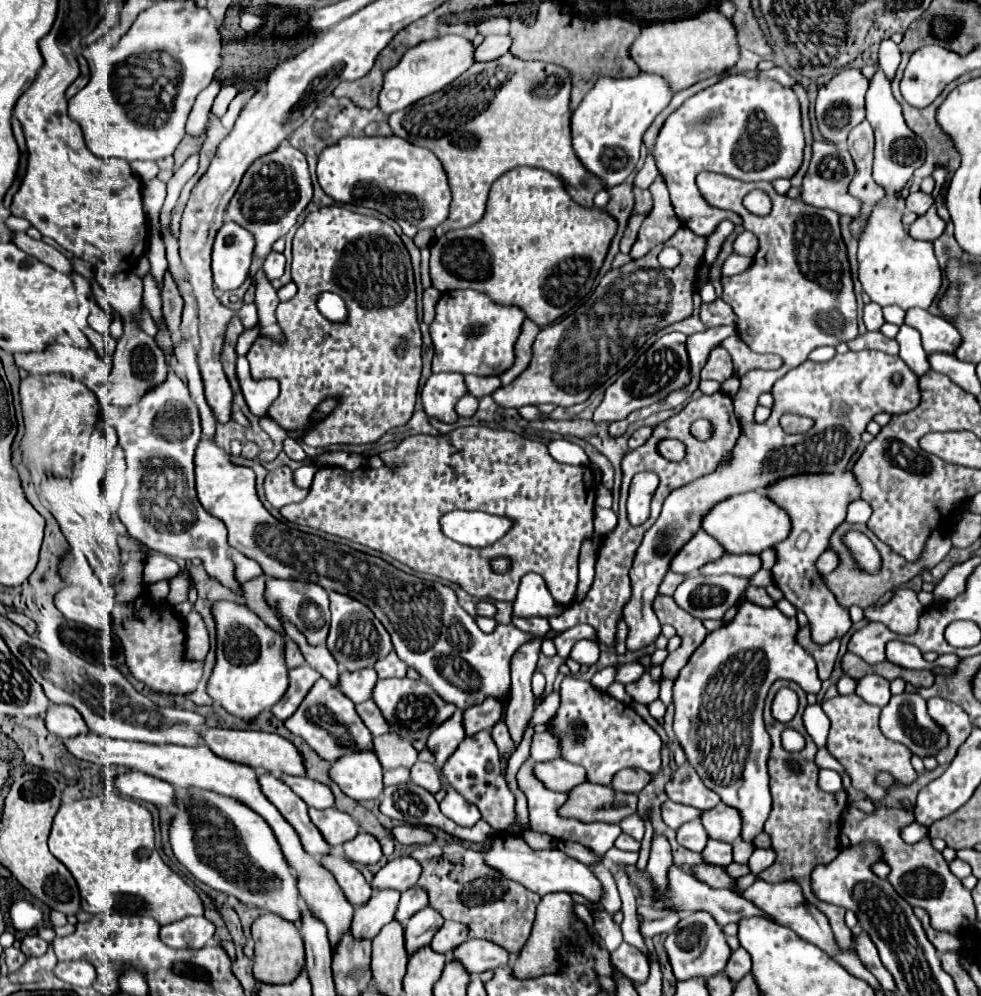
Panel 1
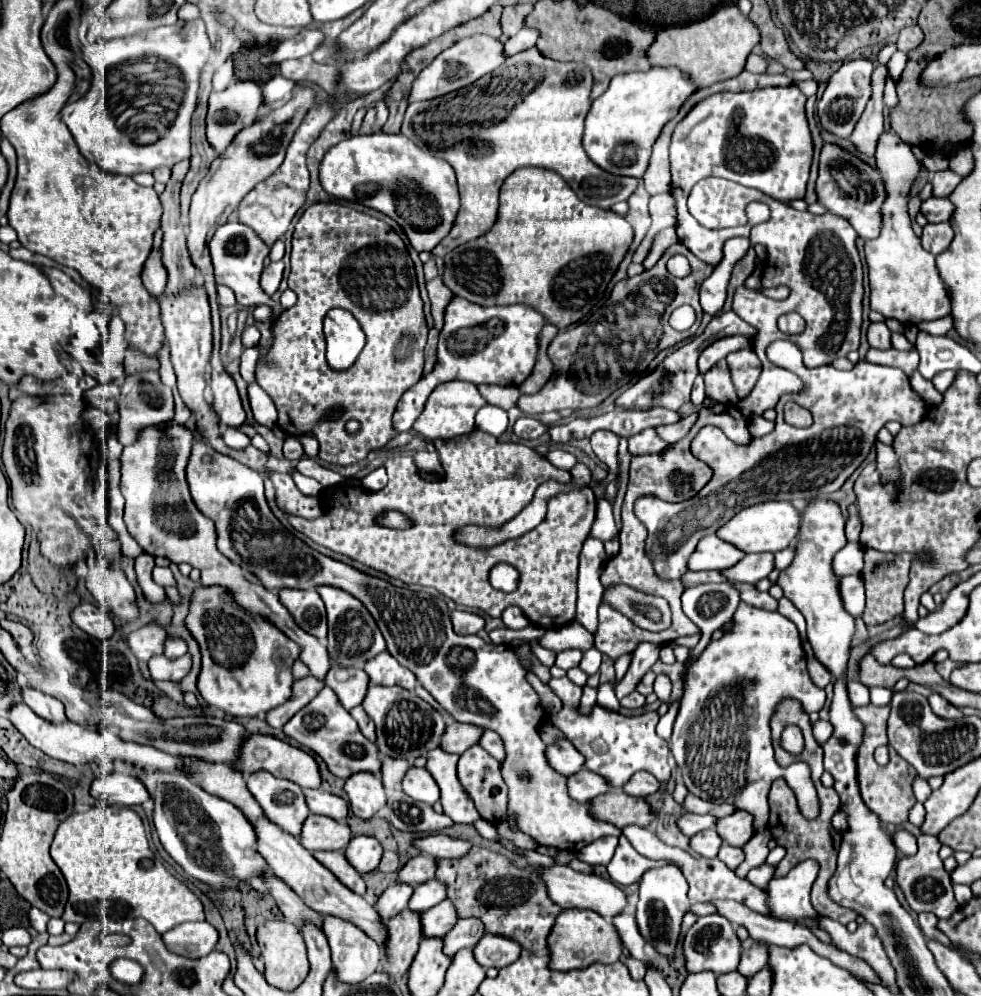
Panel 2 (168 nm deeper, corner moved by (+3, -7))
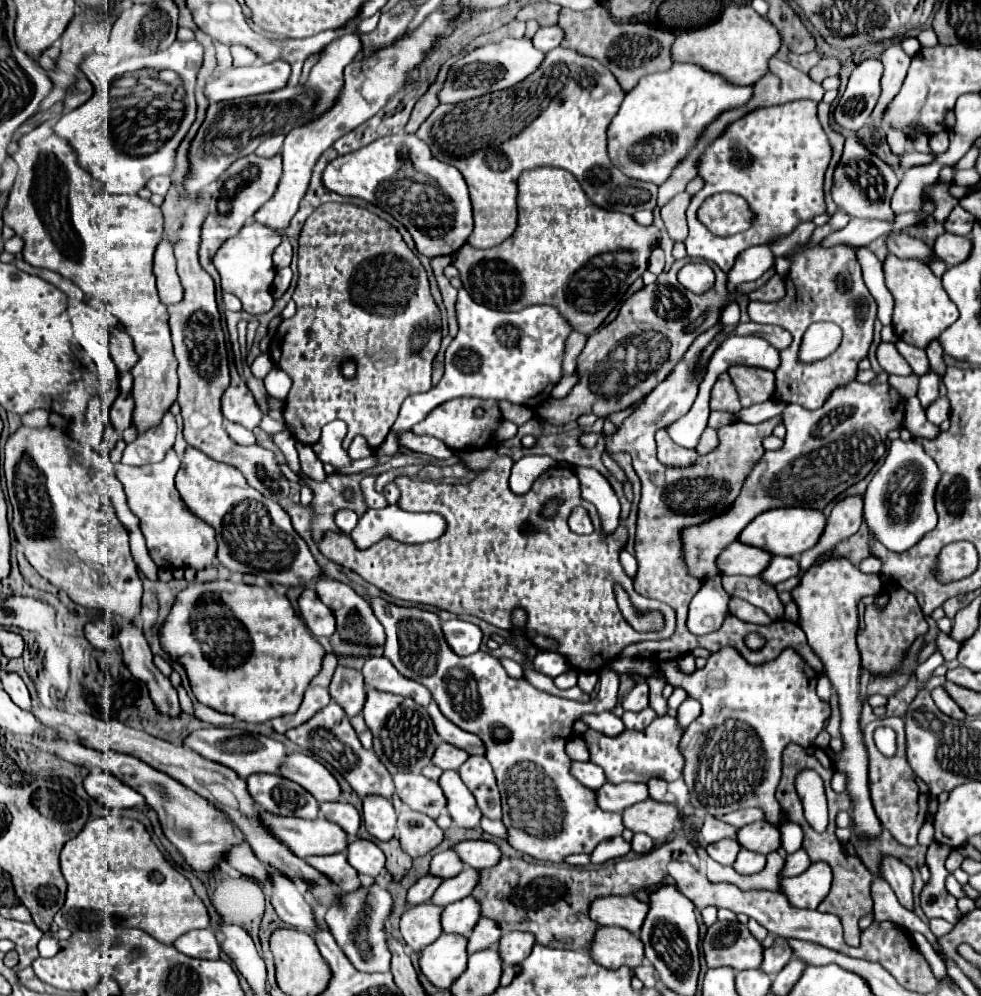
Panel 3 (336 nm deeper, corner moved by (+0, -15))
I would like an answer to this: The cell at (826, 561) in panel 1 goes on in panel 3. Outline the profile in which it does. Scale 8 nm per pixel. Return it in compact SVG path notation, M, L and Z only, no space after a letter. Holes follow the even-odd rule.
M869 557L869 559L861 561L861 565L859 565L859 569L863 573L875 573L875 575L881 575L881 567L883 567L883 561L877 557Z

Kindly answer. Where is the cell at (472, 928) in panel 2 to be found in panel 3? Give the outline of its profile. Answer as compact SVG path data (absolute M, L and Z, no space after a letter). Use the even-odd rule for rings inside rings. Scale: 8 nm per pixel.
M481 917L479 923L475 925L475 931L469 937L469 953L477 953L481 949L487 949L495 943L499 943L503 931L497 925L497 921L489 919L489 917Z

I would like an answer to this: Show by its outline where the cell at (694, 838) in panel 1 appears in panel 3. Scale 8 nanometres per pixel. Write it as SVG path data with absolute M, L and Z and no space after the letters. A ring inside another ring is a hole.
M721 839L717 843L707 845L709 857L715 859L717 863L723 863L723 865L733 865L739 849L741 849L741 845L739 845L737 839Z

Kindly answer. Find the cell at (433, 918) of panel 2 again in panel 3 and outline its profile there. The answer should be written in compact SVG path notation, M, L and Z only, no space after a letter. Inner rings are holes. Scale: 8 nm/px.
M475 897L459 899L445 907L443 911L443 929L445 933L459 933L459 935L471 935L473 927L481 919L481 905Z

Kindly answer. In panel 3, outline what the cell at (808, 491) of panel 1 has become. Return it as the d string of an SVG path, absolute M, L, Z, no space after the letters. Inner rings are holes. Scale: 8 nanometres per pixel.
M831 557L823 565L811 567L805 575L799 587L791 591L793 601L799 607L799 627L807 635L809 647L815 651L815 655L821 659L825 673L833 685L833 689L839 695L841 705L841 733L845 749L841 753L827 751L833 759L835 767L839 771L845 771L849 777L847 791L853 801L851 817L855 831L859 835L877 837L881 833L881 821L877 819L871 799L869 799L869 783L867 783L867 751L863 745L863 735L859 729L859 713L861 713L861 699L859 699L859 673L861 673L861 657L857 651L855 635L859 629L857 621L857 603L861 597L869 593L881 591L881 579L877 575L861 573L857 567L853 567L847 559L835 559Z

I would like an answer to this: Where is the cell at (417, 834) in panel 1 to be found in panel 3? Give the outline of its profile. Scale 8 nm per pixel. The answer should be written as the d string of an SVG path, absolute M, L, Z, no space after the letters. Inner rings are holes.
M461 841L455 845L455 851L459 851L459 857L463 857L463 863L475 869L489 869L495 867L501 861L501 849L493 841Z

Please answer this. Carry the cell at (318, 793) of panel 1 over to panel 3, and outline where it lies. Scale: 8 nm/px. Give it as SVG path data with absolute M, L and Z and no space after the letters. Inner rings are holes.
M335 801L335 803L321 803L321 815L333 823L337 823L345 833L349 833L349 837L357 837L359 825L361 825L361 815L359 811L343 801Z

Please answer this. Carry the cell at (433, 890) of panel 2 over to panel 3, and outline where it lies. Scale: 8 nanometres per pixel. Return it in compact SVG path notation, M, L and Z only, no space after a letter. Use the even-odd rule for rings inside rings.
M465 867L459 875L451 877L451 879L445 879L439 887L439 891L435 891L433 895L433 903L435 905L449 905L449 903L455 903L457 899L463 899L467 895L473 893L473 889L477 887L479 883L479 869L471 869L471 867Z

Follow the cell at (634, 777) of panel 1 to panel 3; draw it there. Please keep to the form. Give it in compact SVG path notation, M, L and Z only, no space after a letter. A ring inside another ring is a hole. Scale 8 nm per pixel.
M651 779L649 783L649 791L651 791L651 799L655 799L655 801L661 801L661 803L673 803L675 801L675 797L671 795L671 791L667 789L667 781L663 781L663 779Z

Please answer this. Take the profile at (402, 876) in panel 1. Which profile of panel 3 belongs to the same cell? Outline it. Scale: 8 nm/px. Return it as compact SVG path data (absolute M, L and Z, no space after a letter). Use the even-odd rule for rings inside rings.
M447 849L443 853L437 853L431 861L431 875L443 875L443 879L447 877L455 877L459 871L463 869L463 861L459 859L459 855L453 849Z

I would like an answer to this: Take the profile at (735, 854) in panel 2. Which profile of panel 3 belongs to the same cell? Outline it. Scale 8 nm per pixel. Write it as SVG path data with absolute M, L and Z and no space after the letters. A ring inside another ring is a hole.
M741 849L737 855L737 861L733 863L733 869L743 873L743 875L751 875L751 873L759 873L767 863L767 857L761 853L753 853L749 849Z

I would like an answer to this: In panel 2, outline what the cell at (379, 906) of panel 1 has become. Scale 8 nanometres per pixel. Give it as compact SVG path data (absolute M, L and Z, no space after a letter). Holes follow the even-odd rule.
M404 883L390 885L390 887L378 897L378 901L376 901L376 905L374 905L376 911L378 911L378 915L380 915L380 919L386 921L386 919L394 917L396 913L400 913L400 911L406 907L412 891L414 891L414 887L408 887L408 885L404 885Z

